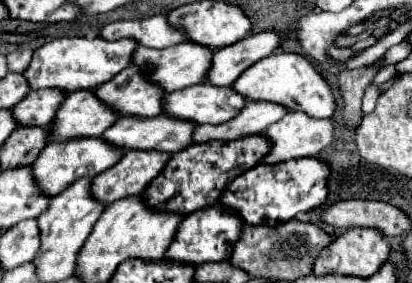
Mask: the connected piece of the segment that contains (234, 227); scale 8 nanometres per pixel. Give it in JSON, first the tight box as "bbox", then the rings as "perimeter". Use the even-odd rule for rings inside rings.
{"bbox":[166,203,244,265],"perimeter":[[[216,203],[212,207],[204,207],[194,213],[184,215],[176,231],[176,239],[172,241],[172,247],[168,249],[166,259],[180,261],[180,263],[192,263],[192,265],[202,265],[210,261],[226,261],[232,255],[232,249],[236,241],[240,239],[242,227],[244,227],[244,221],[232,213],[234,213],[232,209],[224,209],[220,203]]]}

